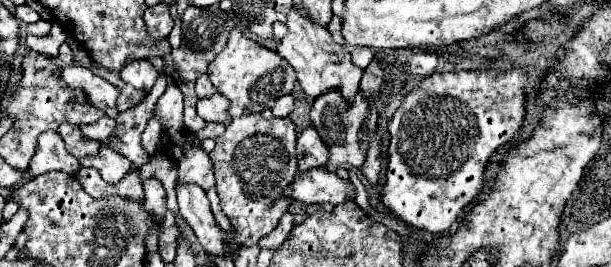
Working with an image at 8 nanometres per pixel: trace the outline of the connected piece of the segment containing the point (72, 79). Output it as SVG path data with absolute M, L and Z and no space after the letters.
M62 65L60 73L62 73L60 81L72 89L80 89L82 93L86 93L88 101L92 101L96 109L116 107L116 99L120 91L114 85L110 85L106 79L94 75L90 69L78 65L70 65L70 67Z

